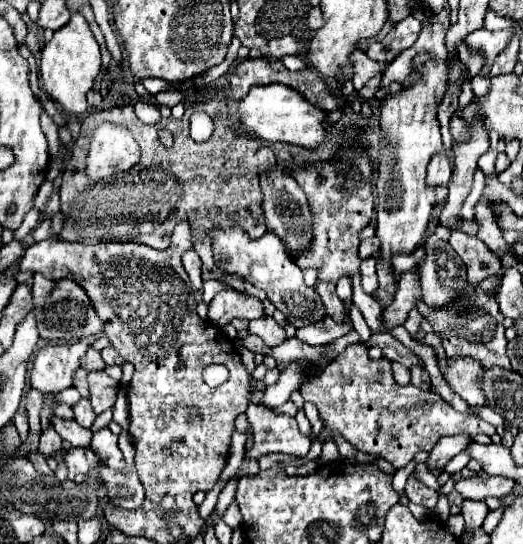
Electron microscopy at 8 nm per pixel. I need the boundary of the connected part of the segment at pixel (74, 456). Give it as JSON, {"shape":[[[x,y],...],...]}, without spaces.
{"shape":[[[80,448],[67,450],[64,459],[68,468],[68,479],[70,480],[74,480],[74,476],[77,474],[86,475],[99,464],[97,457],[80,457]]]}

